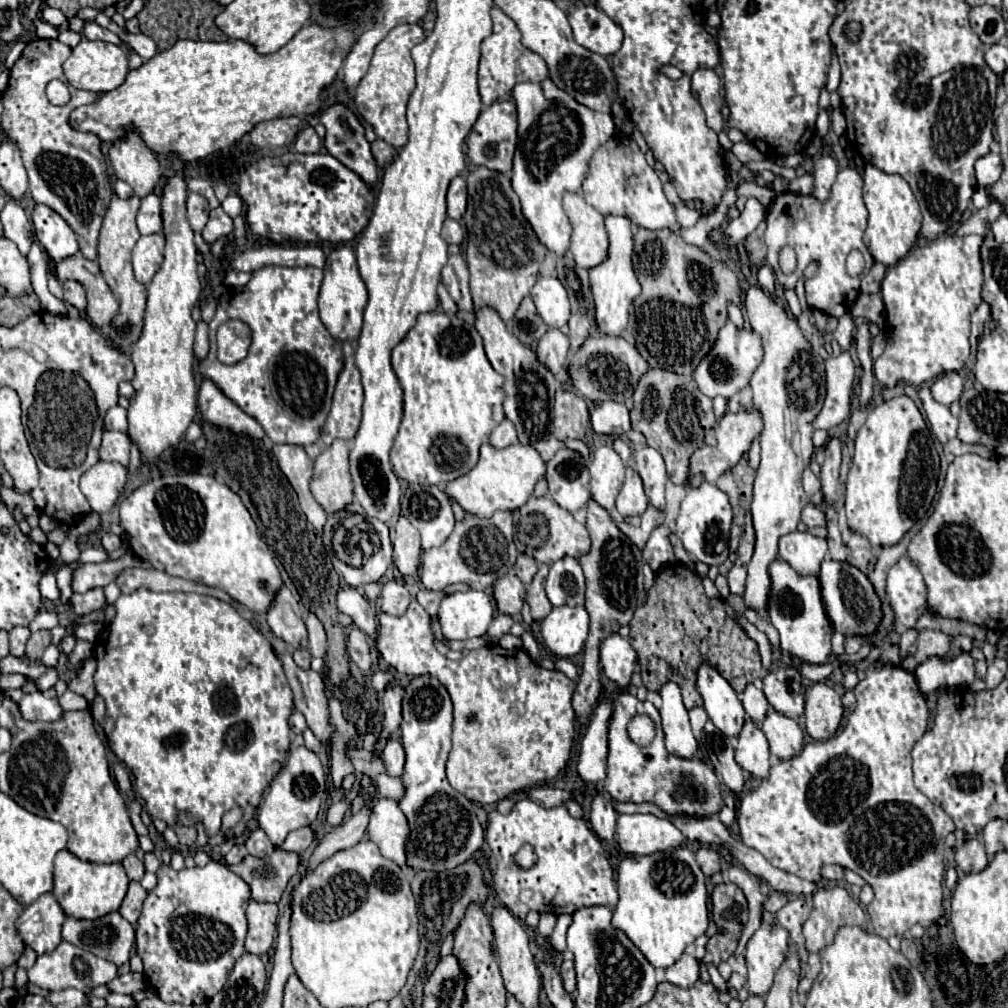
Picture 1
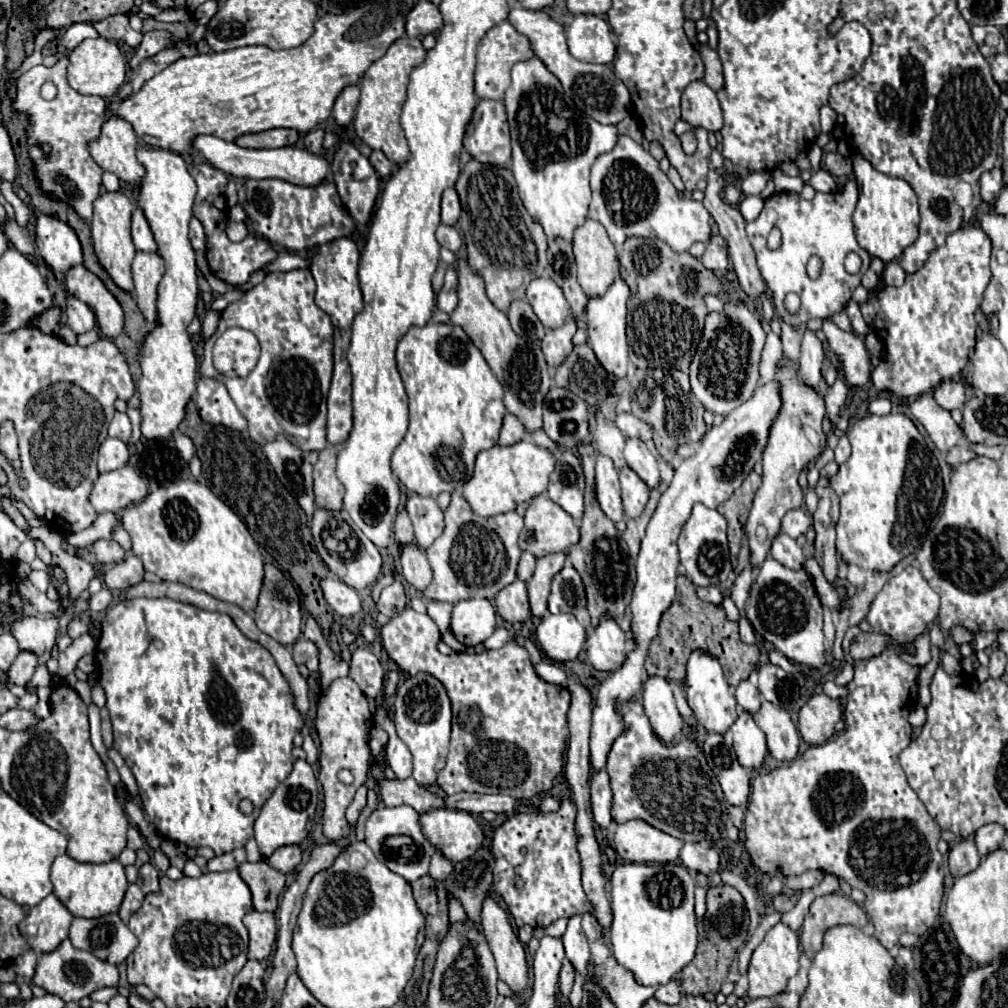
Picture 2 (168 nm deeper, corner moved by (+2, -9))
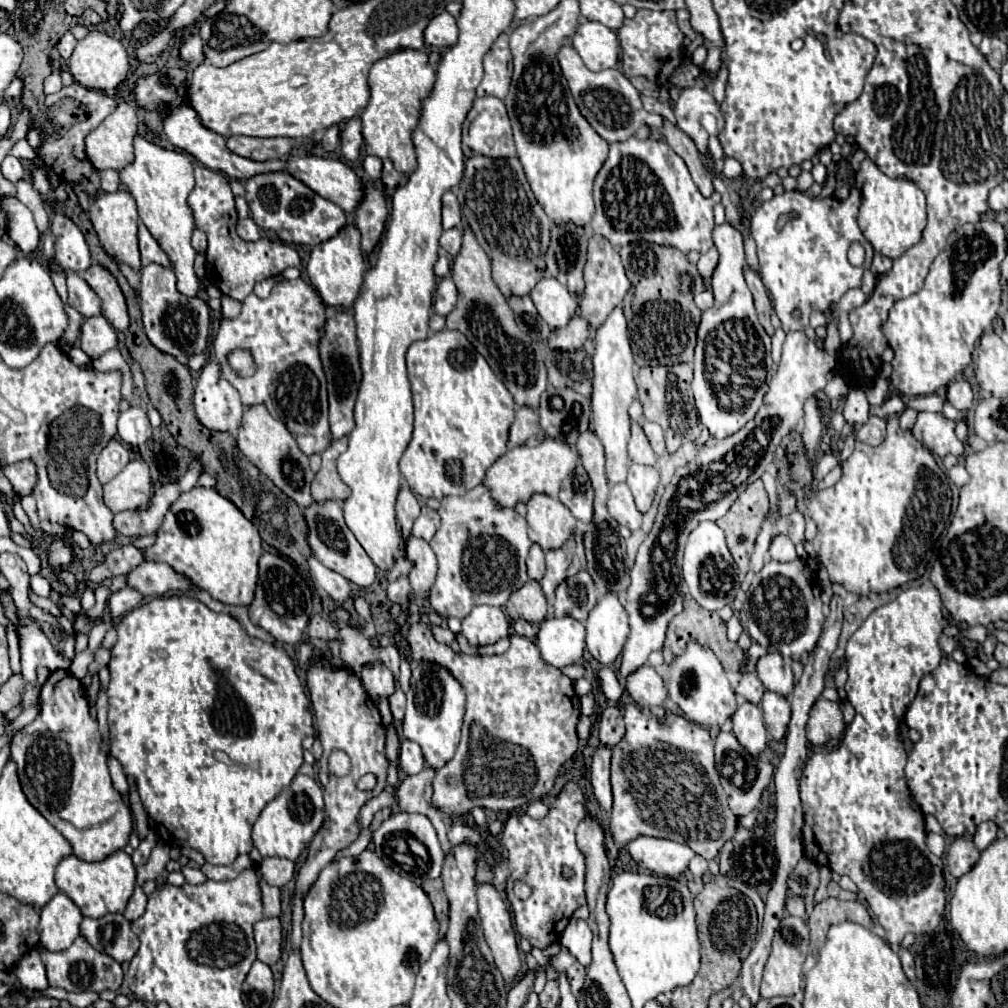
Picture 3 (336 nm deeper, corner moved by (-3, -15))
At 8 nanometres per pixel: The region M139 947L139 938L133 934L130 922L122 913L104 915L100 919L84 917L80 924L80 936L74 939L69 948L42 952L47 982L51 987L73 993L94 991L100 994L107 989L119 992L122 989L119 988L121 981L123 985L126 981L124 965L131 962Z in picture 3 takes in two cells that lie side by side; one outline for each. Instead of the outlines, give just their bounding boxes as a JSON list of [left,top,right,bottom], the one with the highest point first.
[[80,913,139,965],[42,936,126,994]]

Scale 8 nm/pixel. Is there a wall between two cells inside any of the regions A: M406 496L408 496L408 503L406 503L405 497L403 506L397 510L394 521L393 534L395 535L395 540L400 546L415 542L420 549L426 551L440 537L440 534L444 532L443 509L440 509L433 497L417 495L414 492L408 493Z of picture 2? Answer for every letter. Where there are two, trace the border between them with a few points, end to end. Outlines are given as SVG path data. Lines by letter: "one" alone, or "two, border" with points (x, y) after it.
A: two, border (403, 505), (411, 520), (415, 541)

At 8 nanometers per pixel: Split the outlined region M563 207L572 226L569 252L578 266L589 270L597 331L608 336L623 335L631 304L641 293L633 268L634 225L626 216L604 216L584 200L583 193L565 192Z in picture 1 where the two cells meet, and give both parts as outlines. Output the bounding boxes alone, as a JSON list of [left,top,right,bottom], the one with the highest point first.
[[563,192,609,270],[589,216,641,336]]

